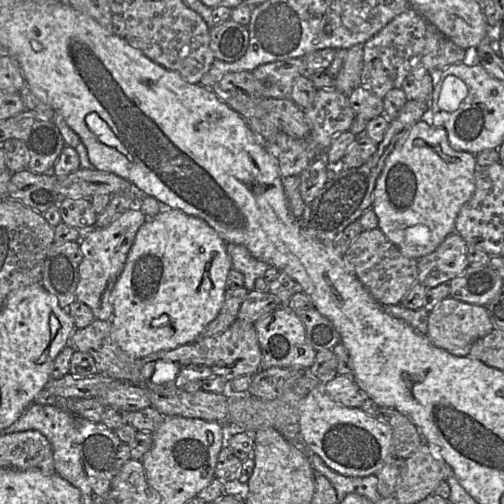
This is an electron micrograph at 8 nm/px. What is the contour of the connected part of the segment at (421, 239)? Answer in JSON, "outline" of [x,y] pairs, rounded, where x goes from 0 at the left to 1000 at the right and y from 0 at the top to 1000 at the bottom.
{"outline":[[[829,240],[770,308],[746,359],[736,413],[750,431],[750,452],[810,512],[831,514],[859,500],[891,464],[903,460],[909,425],[942,379],[942,333],[942,308],[901,298],[883,254]]]}

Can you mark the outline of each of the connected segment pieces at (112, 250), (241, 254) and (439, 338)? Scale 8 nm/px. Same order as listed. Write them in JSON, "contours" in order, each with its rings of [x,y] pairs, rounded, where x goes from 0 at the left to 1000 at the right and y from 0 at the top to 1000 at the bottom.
{"contours":[[[[274,407],[242,423],[222,442],[204,452],[190,448],[163,460],[157,486],[163,518],[157,526],[157,558],[151,571],[151,595],[177,607],[188,633],[218,635],[224,623],[220,583],[226,565],[244,538],[254,502],[276,452],[292,431]]],[[[450,482],[448,492],[458,508],[460,532],[484,546],[484,567],[490,575],[506,575],[506,558],[524,548],[536,530],[524,518],[508,514],[496,498],[472,484]]],[[[895,589],[879,593],[849,625],[847,669],[865,688],[901,706],[929,706],[942,677],[978,653],[964,607],[931,603]]]]}

